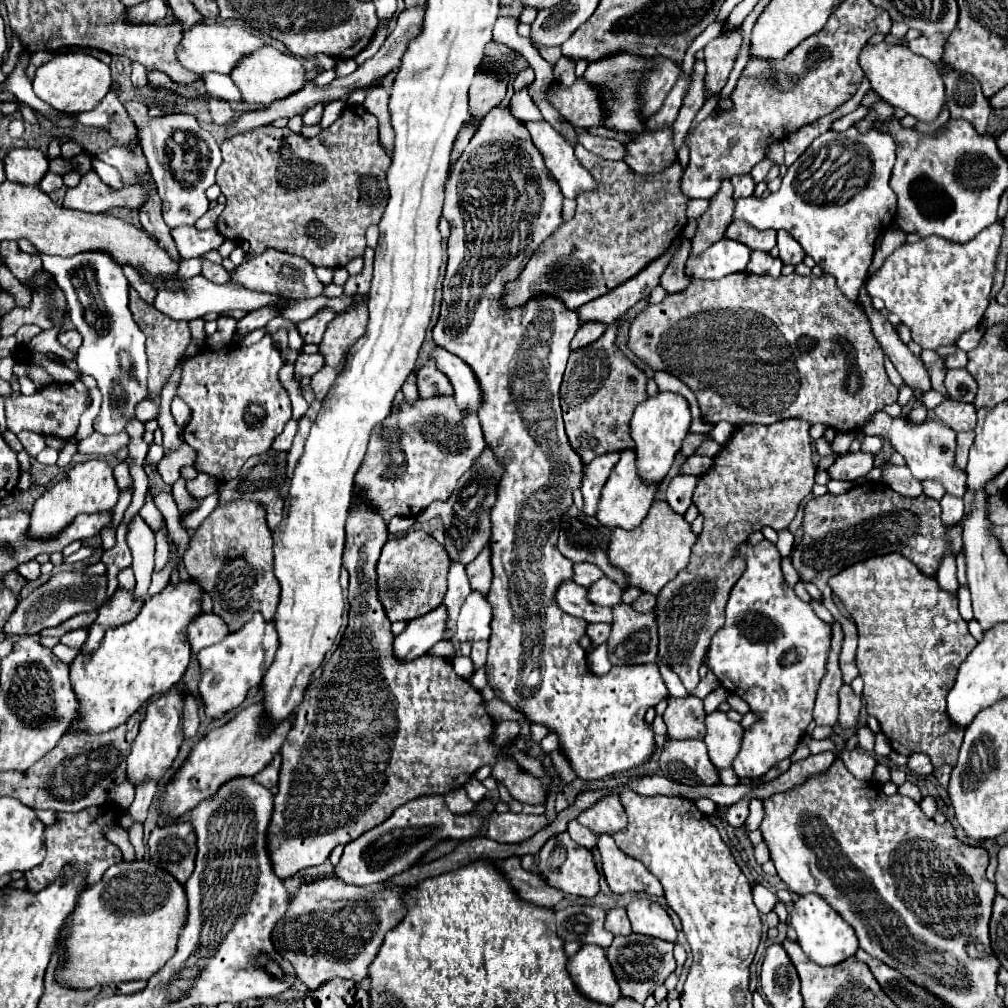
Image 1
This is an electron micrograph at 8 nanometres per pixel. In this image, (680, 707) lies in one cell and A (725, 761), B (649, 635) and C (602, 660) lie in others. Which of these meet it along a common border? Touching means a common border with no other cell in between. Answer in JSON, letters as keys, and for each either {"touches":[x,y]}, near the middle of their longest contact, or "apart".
{"A":{"touches":[705,727]},"B":"apart","C":"apart"}

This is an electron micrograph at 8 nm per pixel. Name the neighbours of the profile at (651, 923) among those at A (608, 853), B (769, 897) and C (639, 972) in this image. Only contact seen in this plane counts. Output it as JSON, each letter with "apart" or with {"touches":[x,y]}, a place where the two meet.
{"A":{"touches":[641,894]},"B":"apart","C":{"touches":[654,937]}}

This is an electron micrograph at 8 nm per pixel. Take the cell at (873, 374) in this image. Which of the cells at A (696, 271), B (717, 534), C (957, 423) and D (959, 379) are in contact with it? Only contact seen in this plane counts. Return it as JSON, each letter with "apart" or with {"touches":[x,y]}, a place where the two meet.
{"A":{"touches":[719,278]},"B":{"touches":[776,422]},"C":"apart","D":"apart"}

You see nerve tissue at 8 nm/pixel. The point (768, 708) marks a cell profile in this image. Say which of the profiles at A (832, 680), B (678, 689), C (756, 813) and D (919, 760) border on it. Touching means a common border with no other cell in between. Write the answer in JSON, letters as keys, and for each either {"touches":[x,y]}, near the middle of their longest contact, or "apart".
{"A":{"touches":[825,672]},"B":"apart","C":"apart","D":"apart"}

